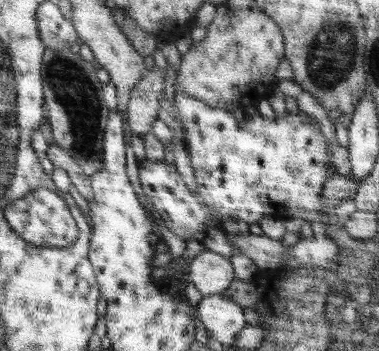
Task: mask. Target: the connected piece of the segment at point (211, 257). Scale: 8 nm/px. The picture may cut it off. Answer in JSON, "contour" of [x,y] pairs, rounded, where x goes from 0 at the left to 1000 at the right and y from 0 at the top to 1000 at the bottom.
{"contour":[[[546,707],[504,738],[499,781],[507,809],[538,849],[596,832],[620,798],[607,738]]]}

